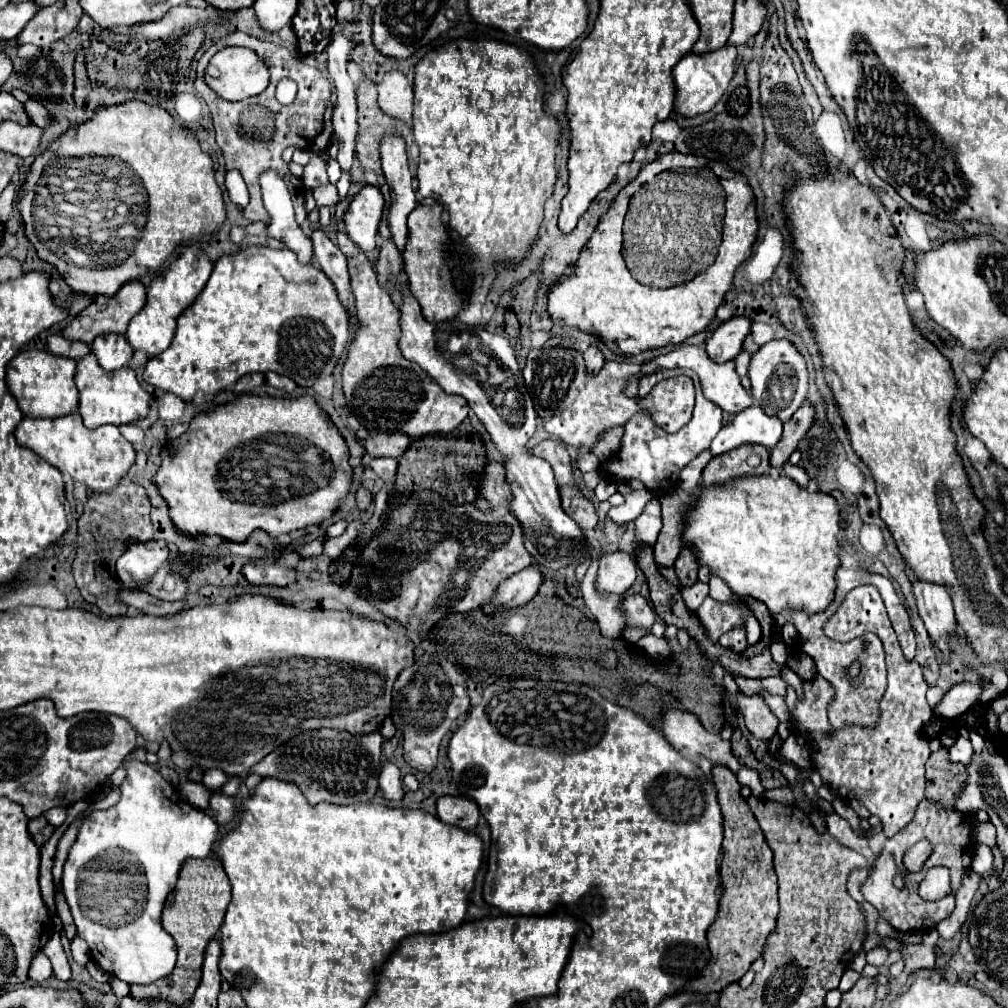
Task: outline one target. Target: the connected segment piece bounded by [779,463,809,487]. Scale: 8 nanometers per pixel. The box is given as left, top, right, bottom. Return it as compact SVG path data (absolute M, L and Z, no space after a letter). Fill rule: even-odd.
M785 463L785 467L779 471L779 475L787 475L789 479L793 479L799 487L807 487L807 473L801 469L801 467L797 467L797 465L791 465L791 463Z

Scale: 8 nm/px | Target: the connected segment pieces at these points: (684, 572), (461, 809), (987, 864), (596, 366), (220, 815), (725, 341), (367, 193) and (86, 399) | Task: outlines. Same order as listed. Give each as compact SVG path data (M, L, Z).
M683 549L675 561L675 573L679 577L679 585L681 587L693 585L697 581L697 569L699 565L695 563L695 555L689 549Z
M439 797L437 799L437 815L449 825L461 827L465 831L473 831L479 819L479 807L475 801L467 797Z
M979 843L977 849L975 849L975 855L973 855L973 861L971 861L971 869L979 875L989 875L989 871L993 869L993 853L987 845Z
M591 345L591 347L585 349L583 359L585 359L585 367L587 367L587 373L589 373L589 375L591 375L591 373L593 373L593 375L599 373L601 367L603 367L603 363L605 363L601 351L599 351L595 345Z
M215 791L215 793L211 795L209 807L213 809L213 813L215 813L215 821L217 821L219 825L223 825L223 823L231 823L231 821L235 819L233 797L227 797L227 795Z
M731 317L729 321L721 323L711 337L705 341L705 349L707 355L715 361L715 363L725 363L735 359L735 355L739 355L743 339L749 335L751 331L751 321L747 317Z
M365 185L349 203L349 209L343 215L345 231L351 241L365 253L375 249L375 237L379 219L383 213L383 195L377 187Z
M87 353L77 361L75 385L79 389L79 413L87 429L95 429L107 423L111 425L133 423L149 413L151 395L141 387L131 367L121 367L119 371L103 371L103 367L99 367L97 363L97 357L93 353Z

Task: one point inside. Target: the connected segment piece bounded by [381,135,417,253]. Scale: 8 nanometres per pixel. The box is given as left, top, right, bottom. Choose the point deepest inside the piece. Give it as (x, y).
(395, 166)

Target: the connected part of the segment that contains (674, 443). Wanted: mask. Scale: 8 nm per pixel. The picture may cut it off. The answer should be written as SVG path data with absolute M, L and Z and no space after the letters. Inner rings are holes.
M697 375L693 377L693 383L695 383L695 391L697 391L697 403L695 403L695 411L693 411L691 421L681 431L667 433L659 425L653 423L651 415L647 415L647 413L633 415L623 425L625 433L623 433L623 439L621 439L621 449L617 451L615 457L603 461L601 467L599 467L603 477L607 477L609 481L639 479L653 493L665 491L665 489L679 483L679 471L689 461L693 461L701 451L707 451L711 441L715 439L715 435L721 429L721 413L723 411L719 411L719 407L715 407L715 403L711 403L709 399L703 397Z

